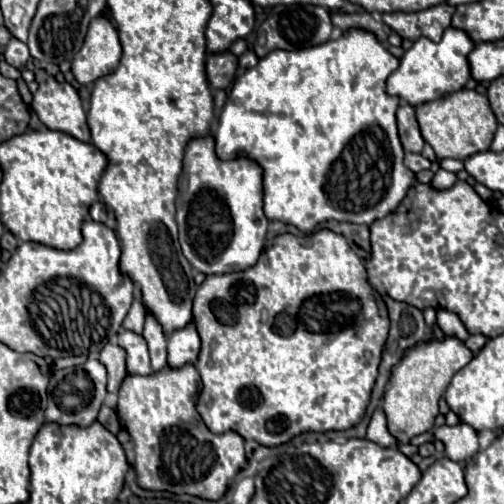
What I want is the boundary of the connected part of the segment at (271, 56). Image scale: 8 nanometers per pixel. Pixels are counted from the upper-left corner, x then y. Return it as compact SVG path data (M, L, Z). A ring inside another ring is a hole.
M350 29L334 41L326 41L318 47L310 47L310 49L302 49L302 51L280 51L280 49L270 51L264 59L258 61L256 67L244 71L232 85L232 91L220 113L218 129L214 133L218 159L230 161L236 157L250 157L252 161L256 161L262 167L264 215L270 221L282 221L282 223L294 225L304 233L312 233L318 223L330 221L330 219L358 223L358 225L372 225L376 219L382 219L388 213L392 213L416 181L414 173L404 165L404 149L398 139L398 129L396 129L398 99L390 99L390 95L386 95L386 79L388 79L390 71L394 71L394 67L398 67L398 59L394 55L390 55L372 33L362 31L362 29Z

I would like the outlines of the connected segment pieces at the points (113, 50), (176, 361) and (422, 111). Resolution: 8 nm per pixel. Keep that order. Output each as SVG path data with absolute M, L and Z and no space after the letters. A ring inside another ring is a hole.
M96 17L90 23L84 45L74 55L72 73L78 83L90 85L100 77L114 73L118 61L122 57L122 45L118 39L118 31L108 17Z
M190 323L186 329L174 331L168 337L168 367L180 369L188 363L196 365L198 351L200 351L200 339L194 323Z
M468 89L454 91L450 95L444 95L442 99L436 99L432 103L418 107L416 117L418 117L418 125L424 141L432 145L438 159L452 157L452 159L464 161L474 153L488 151L498 127L498 121L490 109L488 97Z

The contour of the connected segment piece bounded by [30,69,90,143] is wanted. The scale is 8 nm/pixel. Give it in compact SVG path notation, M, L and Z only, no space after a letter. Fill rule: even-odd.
M44 69L35 72L35 80L39 87L32 95L30 107L38 119L52 131L62 131L78 141L90 143L86 113L74 87L70 83L58 83Z

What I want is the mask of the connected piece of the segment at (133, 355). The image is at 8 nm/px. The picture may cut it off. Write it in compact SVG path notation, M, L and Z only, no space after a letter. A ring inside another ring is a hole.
M122 331L118 335L118 345L126 351L126 371L128 375L150 375L150 357L146 351L146 341L142 335L132 331Z

